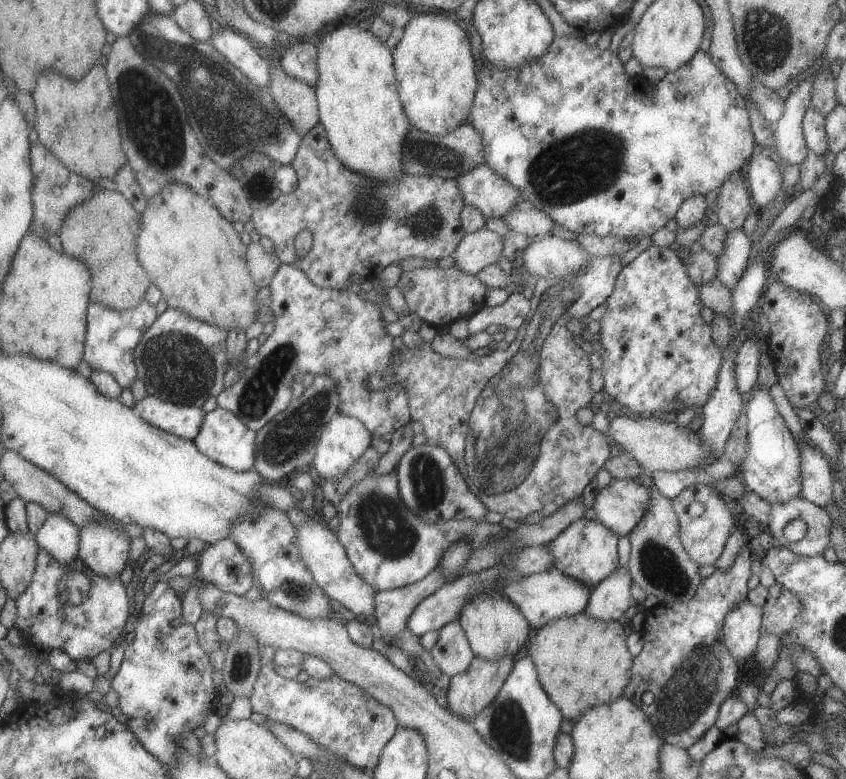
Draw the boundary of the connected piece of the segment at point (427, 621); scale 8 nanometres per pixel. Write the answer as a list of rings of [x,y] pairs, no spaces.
[[[503,563],[481,570],[481,572],[471,572],[471,574],[460,574],[453,580],[446,581],[432,592],[427,598],[424,598],[413,608],[409,620],[407,620],[407,630],[411,631],[415,636],[420,637],[426,632],[439,630],[445,624],[458,620],[461,606],[479,592],[501,592],[517,610],[523,615],[534,630],[543,628],[547,622],[554,619],[569,618],[575,614],[583,613],[588,603],[590,590],[587,586],[583,586],[577,580],[573,580],[570,576],[559,572],[555,567],[548,568],[543,572],[527,574],[515,574],[513,570],[509,570]]]

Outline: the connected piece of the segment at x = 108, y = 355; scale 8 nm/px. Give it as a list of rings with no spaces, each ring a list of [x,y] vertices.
[[[145,299],[141,300],[135,308],[117,310],[101,306],[97,302],[89,302],[86,310],[86,335],[83,349],[83,360],[92,370],[110,374],[120,388],[131,388],[136,379],[136,366],[134,363],[133,349],[141,340],[143,332],[151,326],[155,315],[155,307]]]

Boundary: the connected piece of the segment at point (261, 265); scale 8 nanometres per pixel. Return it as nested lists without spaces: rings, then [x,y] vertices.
[[[259,242],[246,245],[245,262],[253,284],[259,288],[268,286],[281,264],[274,252],[267,253]]]

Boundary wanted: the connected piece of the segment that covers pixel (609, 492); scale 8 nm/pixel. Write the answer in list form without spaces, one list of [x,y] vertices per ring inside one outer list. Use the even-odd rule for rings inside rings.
[[[633,479],[611,480],[594,492],[593,512],[596,520],[615,533],[617,538],[627,536],[643,518],[649,504],[650,486]]]

